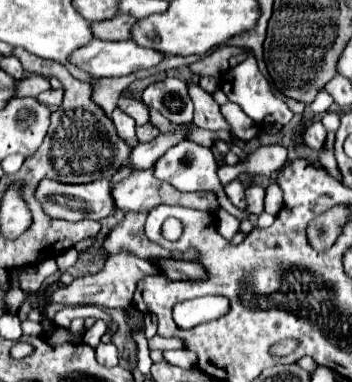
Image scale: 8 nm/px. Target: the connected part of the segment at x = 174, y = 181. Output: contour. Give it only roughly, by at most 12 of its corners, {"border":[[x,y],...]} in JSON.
{"border":[[182,141],[154,163],[154,177],[178,191],[214,191],[232,215],[218,181],[214,151]]}

